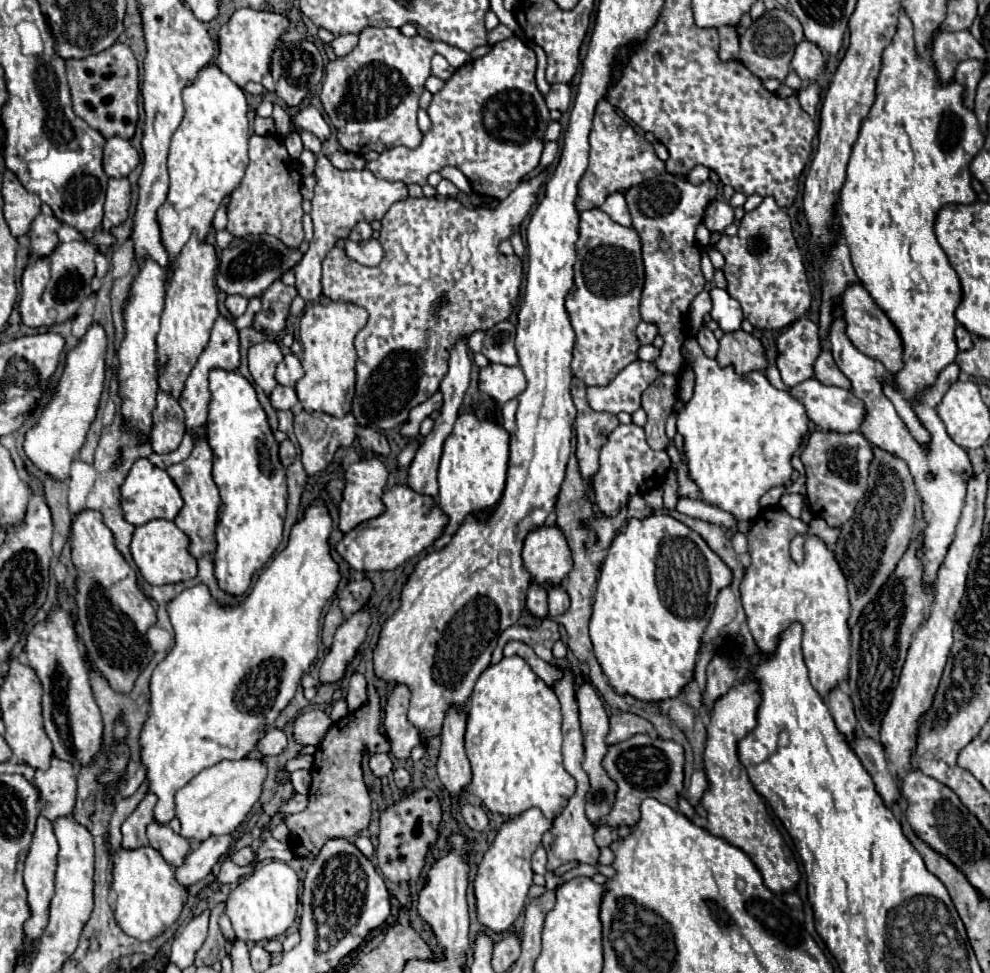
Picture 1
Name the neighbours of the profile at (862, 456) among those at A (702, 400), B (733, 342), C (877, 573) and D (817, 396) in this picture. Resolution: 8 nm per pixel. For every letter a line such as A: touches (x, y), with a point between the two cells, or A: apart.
A: touches (802, 442)
B: apart
C: touches (866, 488)
D: touches (839, 431)

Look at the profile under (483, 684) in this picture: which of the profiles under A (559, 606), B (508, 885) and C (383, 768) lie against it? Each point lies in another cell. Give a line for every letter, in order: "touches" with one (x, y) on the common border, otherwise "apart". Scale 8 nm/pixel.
A: apart
B: touches (528, 809)
C: apart

